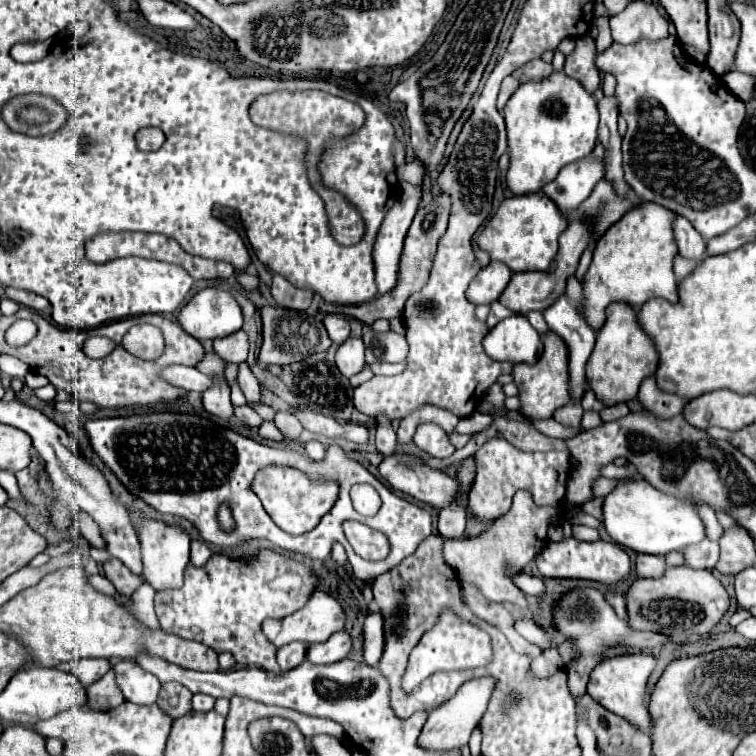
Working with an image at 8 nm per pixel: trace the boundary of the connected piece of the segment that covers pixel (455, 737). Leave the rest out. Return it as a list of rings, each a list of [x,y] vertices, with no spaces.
[[[474,678],[466,684],[462,684],[454,698],[450,698],[440,708],[434,708],[428,714],[428,720],[418,738],[418,746],[424,750],[430,750],[430,752],[450,752],[454,748],[466,746],[472,730],[476,728],[482,714],[486,712],[486,704],[488,704],[492,690],[494,690],[494,678]]]

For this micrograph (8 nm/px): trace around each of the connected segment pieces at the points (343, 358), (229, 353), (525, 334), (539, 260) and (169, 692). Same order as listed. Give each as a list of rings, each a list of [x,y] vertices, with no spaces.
[[[350,336],[344,344],[340,344],[340,348],[336,352],[336,366],[346,378],[358,374],[366,366],[364,342],[360,336]]]
[[[238,330],[230,336],[224,336],[224,338],[218,338],[214,340],[214,352],[226,360],[226,362],[244,362],[246,356],[248,356],[248,334],[244,330]]]
[[[514,314],[488,332],[488,336],[484,338],[484,350],[494,360],[534,364],[542,354],[542,338],[530,326],[526,316]]]
[[[542,192],[510,196],[506,198],[496,214],[486,222],[476,242],[480,248],[490,252],[492,260],[500,260],[510,266],[512,272],[526,270],[548,270],[558,254],[558,238],[568,228],[566,218],[558,206]]]
[[[168,682],[168,684],[162,684],[158,706],[172,720],[176,720],[176,718],[180,718],[180,716],[184,716],[184,714],[188,714],[192,710],[190,698],[192,698],[190,690],[186,690],[184,686],[178,686],[176,682]]]

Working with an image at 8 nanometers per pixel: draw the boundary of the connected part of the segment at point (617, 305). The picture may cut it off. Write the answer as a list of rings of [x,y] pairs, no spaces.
[[[614,302],[606,308],[606,324],[596,334],[596,346],[586,364],[590,388],[606,404],[618,404],[636,398],[642,380],[658,370],[658,352],[652,338],[638,322],[638,308],[626,302]]]

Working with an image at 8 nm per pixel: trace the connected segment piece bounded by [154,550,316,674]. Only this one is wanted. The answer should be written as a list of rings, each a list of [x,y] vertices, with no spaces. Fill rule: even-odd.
[[[268,550],[252,560],[232,560],[216,554],[204,568],[188,564],[182,590],[156,594],[156,616],[162,630],[168,634],[200,642],[216,654],[230,652],[240,666],[256,666],[280,674],[276,650],[270,646],[260,626],[266,616],[278,620],[302,608],[314,586],[316,578],[302,564]]]

